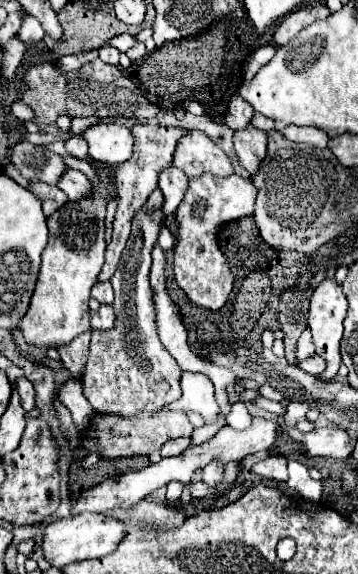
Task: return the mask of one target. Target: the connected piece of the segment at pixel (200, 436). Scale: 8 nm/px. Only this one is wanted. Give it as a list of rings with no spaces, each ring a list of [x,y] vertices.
[[[219,413],[217,419],[209,424],[202,426],[202,428],[198,428],[198,430],[194,430],[192,432],[192,444],[202,444],[202,442],[206,442],[206,440],[210,440],[223,426],[225,426],[226,417],[224,414]]]

